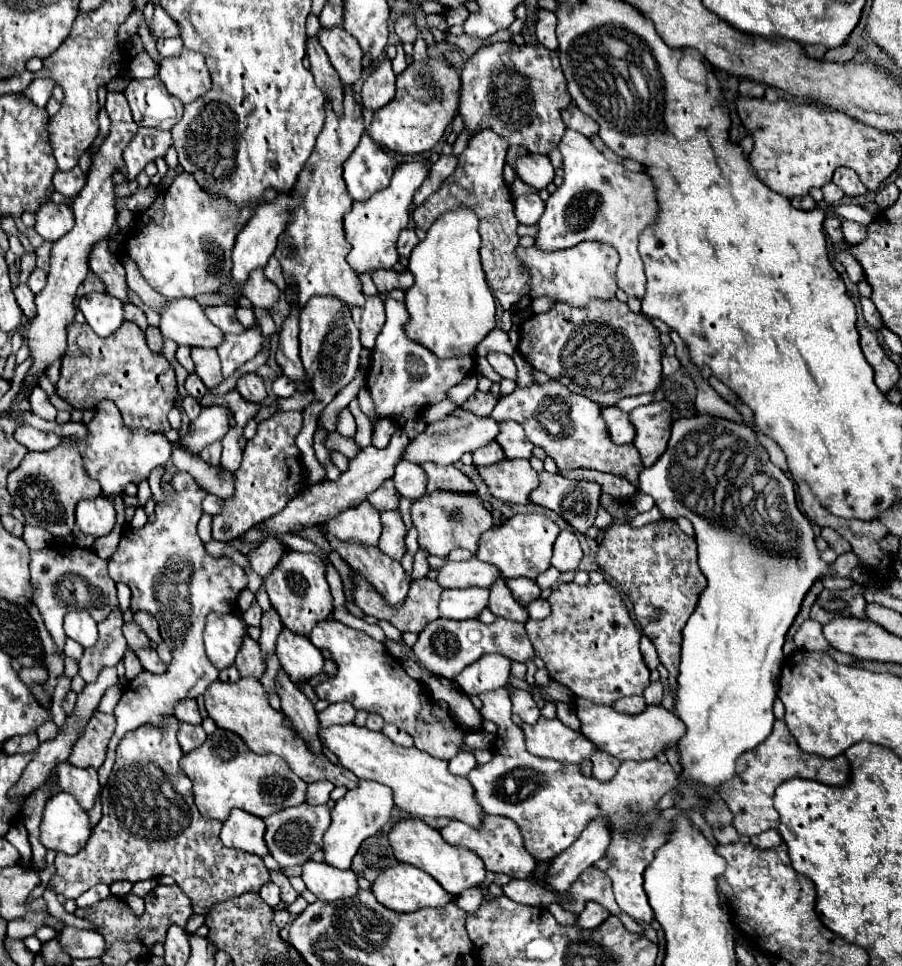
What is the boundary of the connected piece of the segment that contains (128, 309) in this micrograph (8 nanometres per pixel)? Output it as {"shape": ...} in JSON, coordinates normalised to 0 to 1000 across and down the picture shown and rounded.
{"shape":[[[139,314],[139,330],[141,332],[147,332],[147,334],[152,334],[156,341],[163,341],[163,328],[161,328],[161,324],[152,318],[152,316],[145,316],[145,314]]]}

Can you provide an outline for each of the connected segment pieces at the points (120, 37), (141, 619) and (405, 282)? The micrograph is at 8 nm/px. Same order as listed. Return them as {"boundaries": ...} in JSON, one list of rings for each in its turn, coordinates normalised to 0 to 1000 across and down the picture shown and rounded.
{"boundaries":[[[[150,11],[150,13],[145,13],[145,16],[134,24],[132,34],[130,34],[130,45],[132,45],[132,47],[136,47],[145,36],[152,34],[152,28],[154,28],[156,20],[159,20],[159,11]]],[[[150,635],[150,645],[163,655],[163,659],[170,664],[170,666],[178,666],[178,657],[176,657],[176,647],[174,643],[165,637],[165,635]]],[[[436,278],[416,281],[416,283],[411,283],[411,289],[414,289],[420,303],[429,303],[433,299],[447,299],[449,301],[458,295],[458,285],[456,285],[453,278],[447,281],[447,283],[438,283]]]]}

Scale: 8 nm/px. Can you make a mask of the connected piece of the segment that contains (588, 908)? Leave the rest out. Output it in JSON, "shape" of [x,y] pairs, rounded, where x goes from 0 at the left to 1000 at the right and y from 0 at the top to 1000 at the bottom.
{"shape":[[[653,933],[651,937],[649,937],[649,941],[640,947],[640,960],[644,960],[644,962],[660,962],[660,960],[664,960],[666,955],[669,955],[669,951],[673,951],[675,949],[675,943],[673,941],[669,941],[669,937],[664,937],[664,935],[660,935],[660,933]]]}

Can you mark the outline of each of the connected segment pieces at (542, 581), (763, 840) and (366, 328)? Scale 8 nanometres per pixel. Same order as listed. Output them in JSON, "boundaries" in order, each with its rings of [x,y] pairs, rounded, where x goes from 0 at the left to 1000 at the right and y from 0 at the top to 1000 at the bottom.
{"boundaries":[[[[609,587],[604,593],[600,593],[593,601],[595,601],[595,606],[600,608],[600,610],[604,610],[604,608],[613,608],[615,604],[618,604],[618,599],[620,599],[620,591],[615,589],[615,587]]],[[[850,858],[850,860],[846,860],[846,862],[837,864],[837,866],[833,866],[833,873],[835,873],[837,877],[841,877],[841,879],[861,877],[866,871],[868,871],[868,869],[866,869],[866,864],[864,864],[861,858]]],[[[407,305],[405,310],[407,310],[405,316],[389,324],[391,324],[391,332],[396,334],[396,341],[398,341],[400,357],[407,361],[414,361],[416,351],[427,336],[427,318],[425,318],[425,310],[420,305]]]]}

